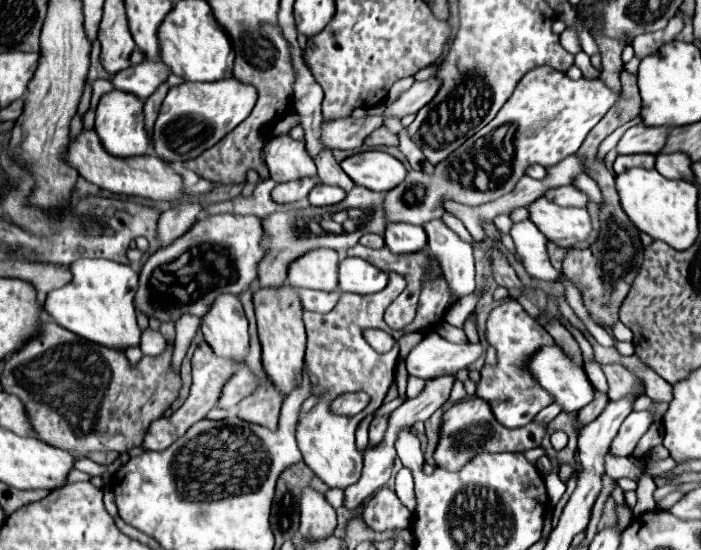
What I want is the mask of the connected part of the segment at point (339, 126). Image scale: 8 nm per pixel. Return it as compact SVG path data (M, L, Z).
M367 116L367 118L347 118L347 120L333 120L323 122L323 144L331 150L357 150L363 146L365 138L383 126L381 116Z

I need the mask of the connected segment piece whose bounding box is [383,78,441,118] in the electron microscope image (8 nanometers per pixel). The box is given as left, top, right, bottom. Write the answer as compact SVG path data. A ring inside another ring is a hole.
M431 78L431 80L425 80L425 82L415 82L407 92L401 94L401 98L393 104L389 104L383 112L383 118L385 116L407 116L407 114L417 114L425 104L429 104L435 94L439 92L439 86L441 80L439 78Z

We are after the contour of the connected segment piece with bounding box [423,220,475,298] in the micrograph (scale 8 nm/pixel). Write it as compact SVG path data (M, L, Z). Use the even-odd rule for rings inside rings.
M433 220L423 226L427 232L427 248L437 256L449 290L455 298L467 296L475 290L475 266L473 266L473 246L463 242L453 234L443 220Z

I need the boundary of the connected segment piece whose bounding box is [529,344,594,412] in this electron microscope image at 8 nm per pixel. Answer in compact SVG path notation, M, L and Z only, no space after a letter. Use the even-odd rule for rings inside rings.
M557 344L539 350L531 358L529 370L537 376L539 384L555 396L555 402L561 404L565 412L577 412L594 398L585 370L577 368Z

